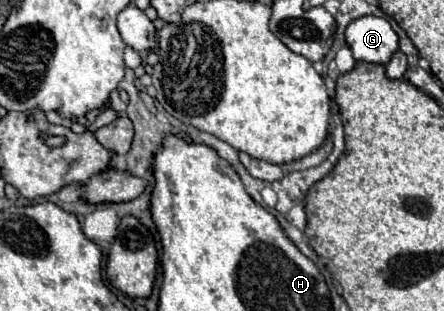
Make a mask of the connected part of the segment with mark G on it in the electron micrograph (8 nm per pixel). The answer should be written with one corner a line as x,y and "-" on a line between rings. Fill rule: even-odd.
360,17
346,29
346,41
358,61
386,65
398,49
398,35
384,17

